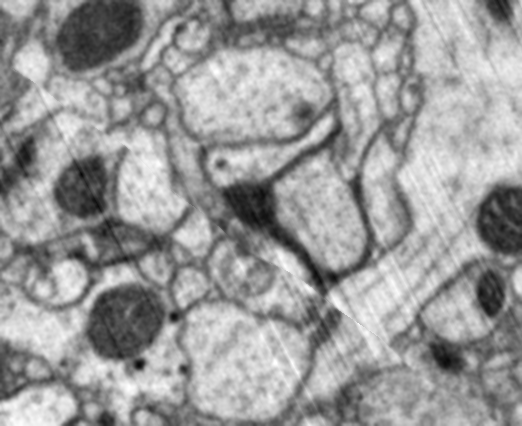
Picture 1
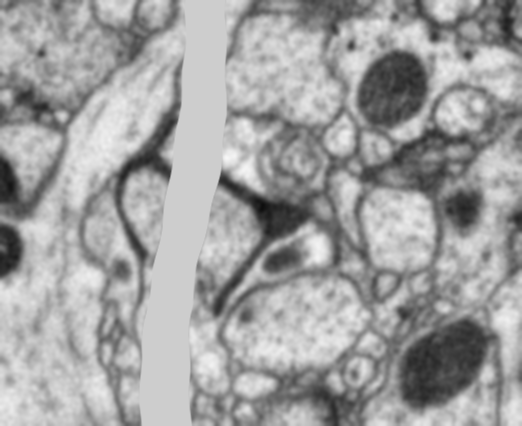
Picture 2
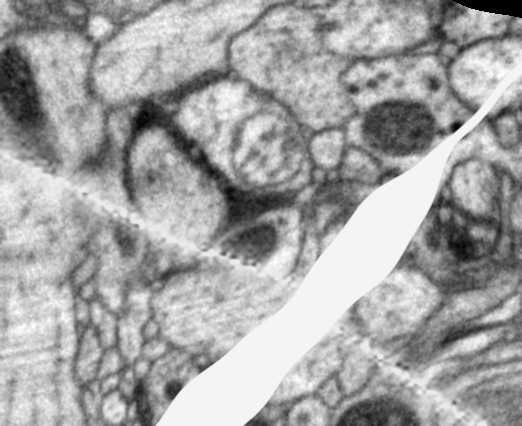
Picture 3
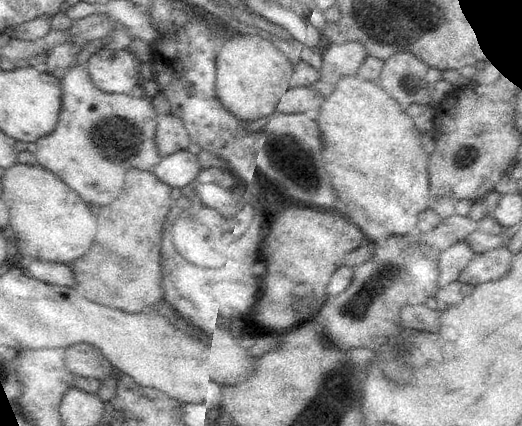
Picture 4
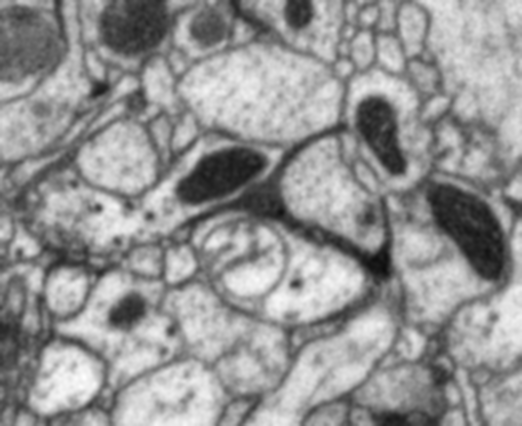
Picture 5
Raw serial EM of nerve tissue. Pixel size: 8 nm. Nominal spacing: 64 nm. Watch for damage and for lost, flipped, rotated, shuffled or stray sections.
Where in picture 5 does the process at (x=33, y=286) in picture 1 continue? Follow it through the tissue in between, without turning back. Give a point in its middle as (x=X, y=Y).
(x=68, y=287)

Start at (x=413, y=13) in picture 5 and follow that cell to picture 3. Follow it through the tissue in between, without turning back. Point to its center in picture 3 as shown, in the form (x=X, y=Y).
(x=90, y=352)

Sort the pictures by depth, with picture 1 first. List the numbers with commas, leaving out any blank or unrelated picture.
1, 2, 3, 4, 5

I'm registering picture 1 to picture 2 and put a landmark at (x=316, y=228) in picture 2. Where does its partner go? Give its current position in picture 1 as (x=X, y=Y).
(x=210, y=184)

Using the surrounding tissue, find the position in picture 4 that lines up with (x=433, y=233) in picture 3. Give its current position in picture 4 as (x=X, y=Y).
(x=173, y=91)

